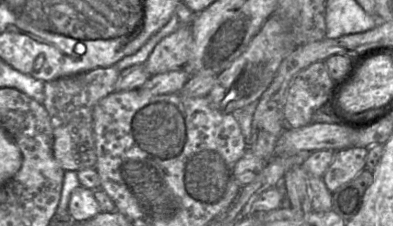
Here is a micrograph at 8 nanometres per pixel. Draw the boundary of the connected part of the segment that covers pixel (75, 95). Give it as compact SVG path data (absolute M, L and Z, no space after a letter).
M114 66L100 67L81 74L44 82L43 106L53 129L53 155L64 171L79 171L96 164L93 111L105 96L116 91L120 71Z

